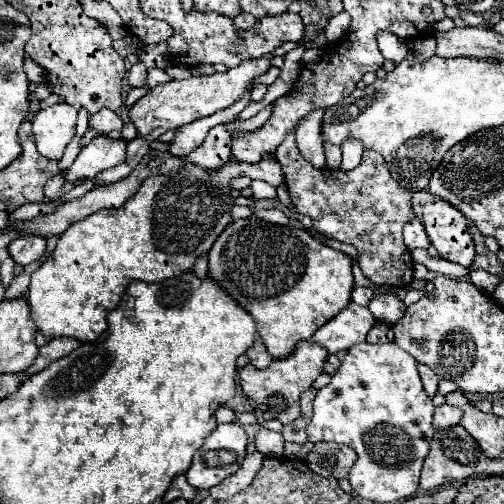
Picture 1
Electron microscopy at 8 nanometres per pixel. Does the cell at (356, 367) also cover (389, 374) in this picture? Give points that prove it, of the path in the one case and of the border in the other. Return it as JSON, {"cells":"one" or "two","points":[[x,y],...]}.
{"cells":"one","points":[[372,370]]}

